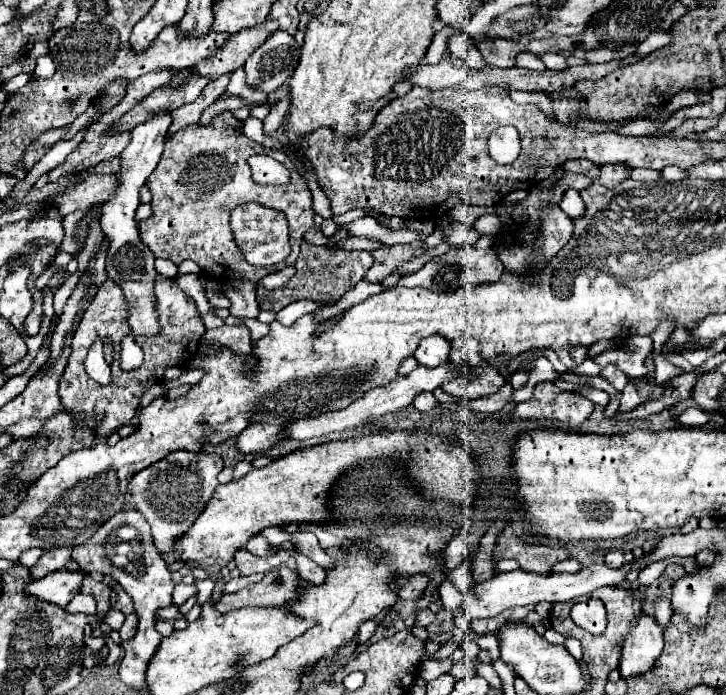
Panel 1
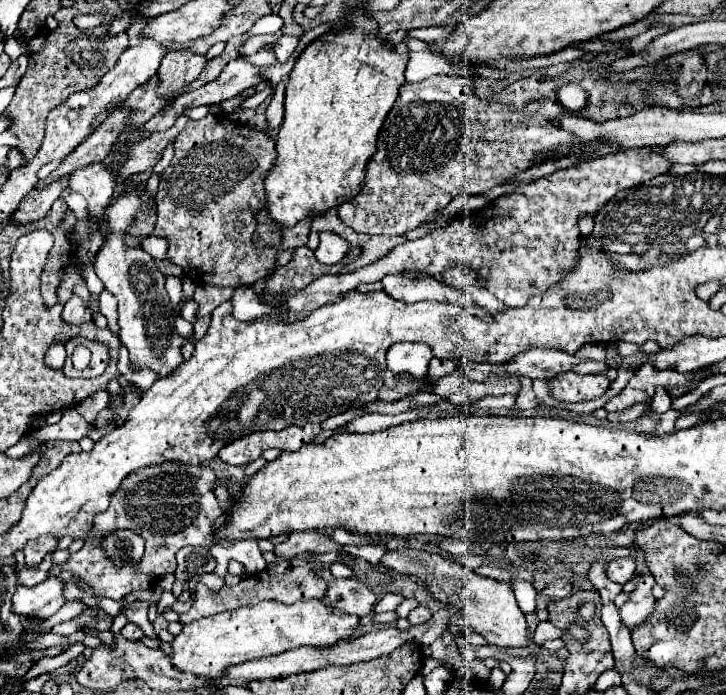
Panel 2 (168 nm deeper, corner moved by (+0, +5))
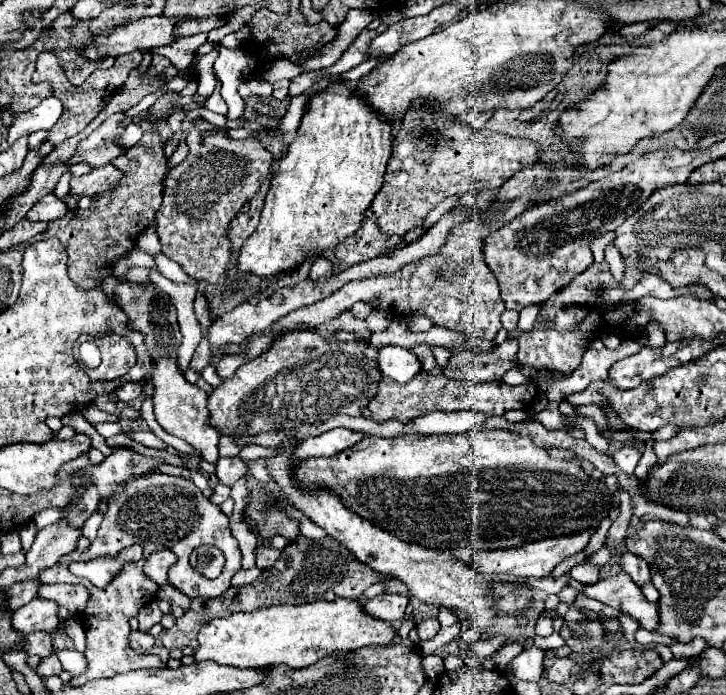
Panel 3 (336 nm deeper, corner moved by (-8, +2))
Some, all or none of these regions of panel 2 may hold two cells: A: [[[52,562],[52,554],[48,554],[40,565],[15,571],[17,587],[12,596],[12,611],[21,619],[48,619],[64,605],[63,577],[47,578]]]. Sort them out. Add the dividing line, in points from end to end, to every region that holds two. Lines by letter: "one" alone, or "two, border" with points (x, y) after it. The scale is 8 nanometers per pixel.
A: two, border (46, 577), (43, 581), (33, 586), (17, 585)

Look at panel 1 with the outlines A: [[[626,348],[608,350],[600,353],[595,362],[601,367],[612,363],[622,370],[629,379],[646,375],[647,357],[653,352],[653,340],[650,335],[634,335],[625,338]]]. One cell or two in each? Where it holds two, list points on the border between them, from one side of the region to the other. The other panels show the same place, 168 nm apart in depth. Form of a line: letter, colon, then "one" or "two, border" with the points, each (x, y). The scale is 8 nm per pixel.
A: one

